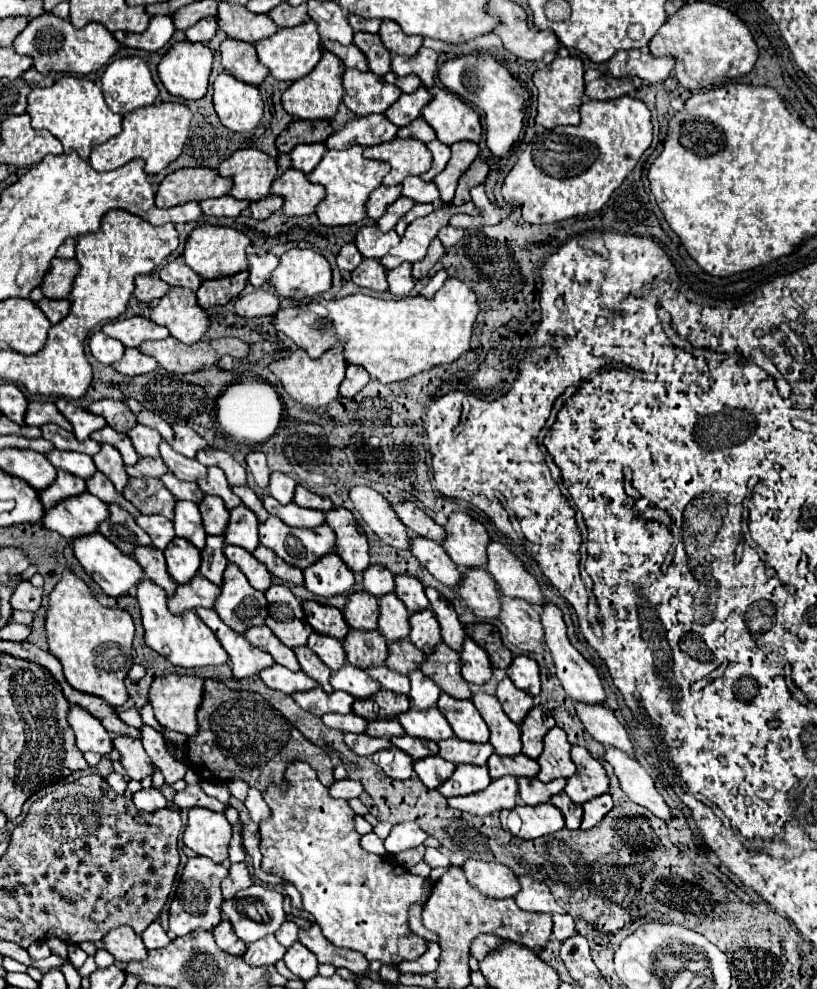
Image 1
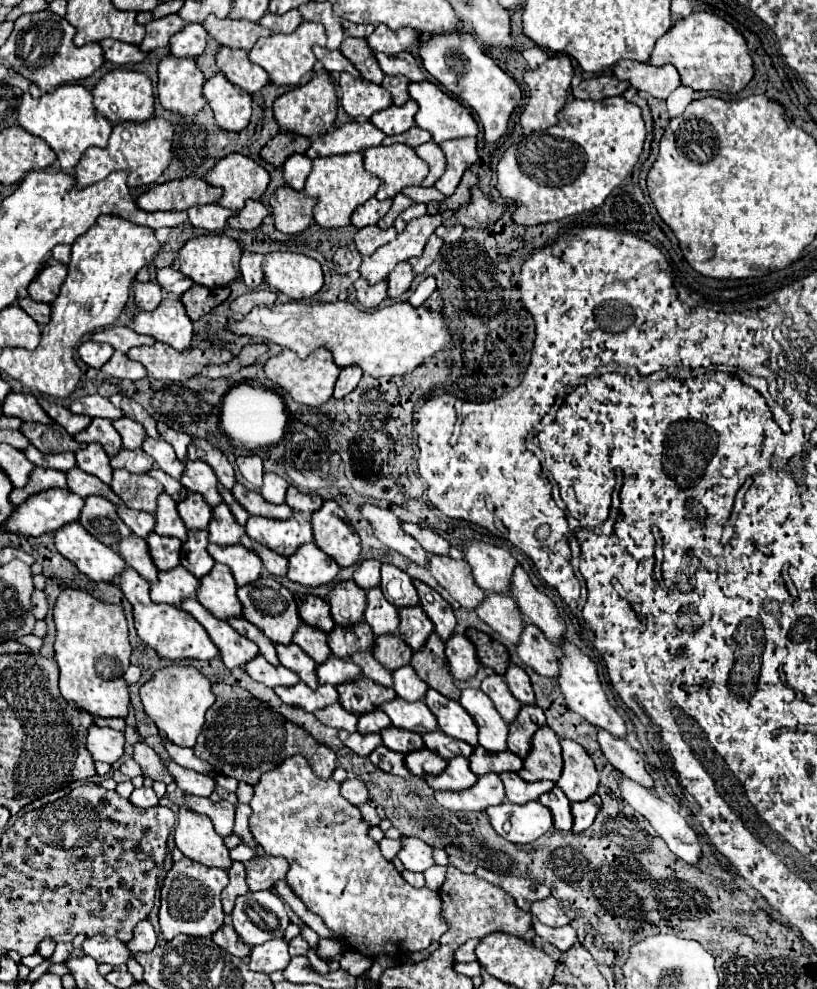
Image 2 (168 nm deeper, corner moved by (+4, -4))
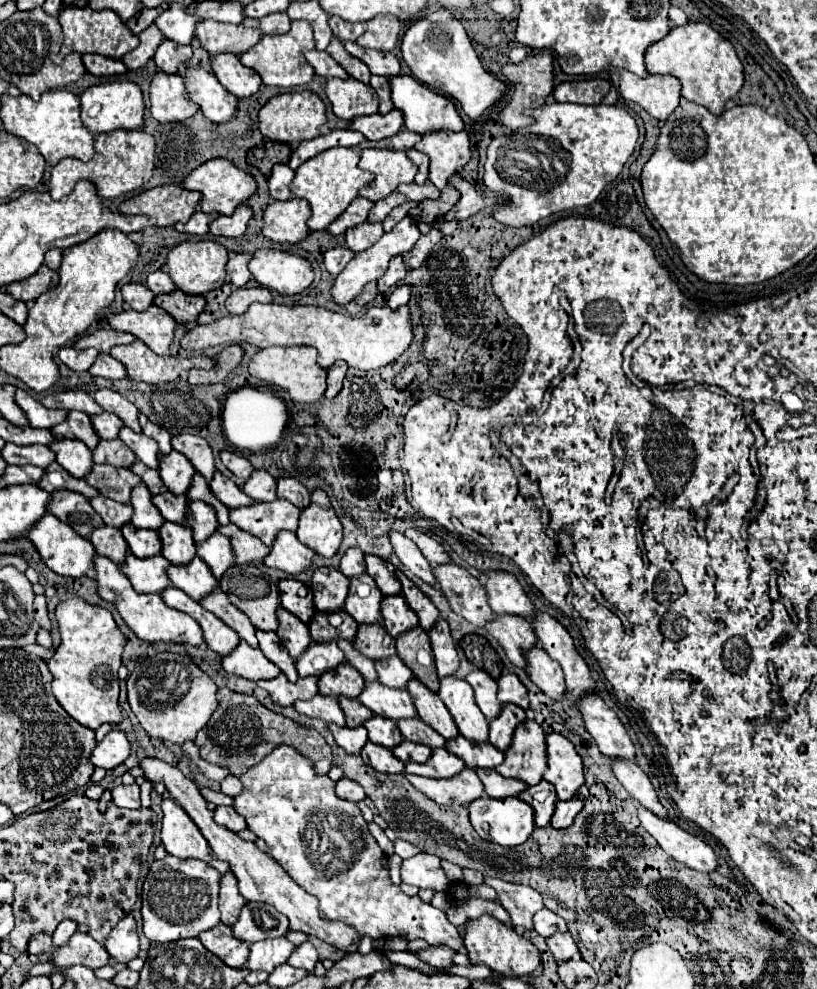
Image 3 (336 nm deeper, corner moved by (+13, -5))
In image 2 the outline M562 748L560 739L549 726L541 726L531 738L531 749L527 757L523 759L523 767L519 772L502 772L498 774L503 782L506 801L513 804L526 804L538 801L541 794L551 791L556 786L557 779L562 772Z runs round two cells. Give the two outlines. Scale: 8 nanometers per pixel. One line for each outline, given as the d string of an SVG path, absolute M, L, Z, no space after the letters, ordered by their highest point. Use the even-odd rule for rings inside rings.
M541 726L531 738L531 749L523 759L523 767L519 772L526 782L550 780L557 783L562 772L562 748L560 739L549 726Z
M502 772L498 774L503 782L506 801L513 804L526 804L531 801L538 801L541 794L551 791L556 783L550 780L538 780L538 782L526 782L515 772Z

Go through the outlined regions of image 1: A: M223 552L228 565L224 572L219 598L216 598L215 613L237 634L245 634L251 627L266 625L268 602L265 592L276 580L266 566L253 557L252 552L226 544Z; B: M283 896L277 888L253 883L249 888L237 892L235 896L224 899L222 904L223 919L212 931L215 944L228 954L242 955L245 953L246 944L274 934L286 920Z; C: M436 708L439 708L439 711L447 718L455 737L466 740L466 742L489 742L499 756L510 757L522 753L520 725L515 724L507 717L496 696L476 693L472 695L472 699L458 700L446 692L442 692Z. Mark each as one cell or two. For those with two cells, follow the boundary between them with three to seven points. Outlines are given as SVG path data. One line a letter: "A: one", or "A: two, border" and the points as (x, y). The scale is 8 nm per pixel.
A: two, border (228, 563), (233, 563), (253, 587), (264, 593)
B: two, border (223, 918), (225, 917), (228, 920), (232, 931), (246, 943)
C: two, border (472, 699), (474, 707), (489, 730), (489, 741)

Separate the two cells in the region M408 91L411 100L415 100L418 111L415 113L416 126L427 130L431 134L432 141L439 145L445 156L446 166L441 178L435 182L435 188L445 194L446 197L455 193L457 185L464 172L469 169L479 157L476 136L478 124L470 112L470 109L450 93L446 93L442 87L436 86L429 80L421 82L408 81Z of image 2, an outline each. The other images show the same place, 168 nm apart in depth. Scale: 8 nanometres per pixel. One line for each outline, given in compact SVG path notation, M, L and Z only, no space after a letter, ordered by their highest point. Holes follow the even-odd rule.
M429 80L421 82L408 81L408 91L410 99L415 100L418 105L418 111L415 113L416 126L427 130L435 144L439 145L445 141L477 136L478 124L470 109L458 101L456 97L446 93L439 85L436 86L436 84L429 82Z
M475 137L458 138L439 144L445 156L446 166L441 178L435 182L435 188L446 197L455 193L457 185L464 172L469 169L479 157Z

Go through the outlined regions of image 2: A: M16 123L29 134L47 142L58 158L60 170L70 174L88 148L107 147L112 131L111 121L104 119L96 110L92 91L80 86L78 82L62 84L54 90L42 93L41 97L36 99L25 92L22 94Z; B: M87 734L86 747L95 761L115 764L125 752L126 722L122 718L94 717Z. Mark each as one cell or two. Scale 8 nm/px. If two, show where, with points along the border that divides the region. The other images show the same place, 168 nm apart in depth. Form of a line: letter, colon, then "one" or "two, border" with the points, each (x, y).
A: one
B: two, border (94, 725), (109, 727), (123, 731)

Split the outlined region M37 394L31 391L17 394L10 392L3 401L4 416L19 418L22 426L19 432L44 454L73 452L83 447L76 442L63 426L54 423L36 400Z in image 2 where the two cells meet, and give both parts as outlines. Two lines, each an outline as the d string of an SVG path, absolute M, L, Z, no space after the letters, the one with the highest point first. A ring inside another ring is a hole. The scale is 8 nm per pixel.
M11 391L3 401L4 416L19 418L22 422L54 423L52 418L48 417L45 410L41 408L36 397L37 394L31 391L21 394Z
M22 422L19 432L29 440L30 445L35 446L44 454L57 454L61 452L73 452L83 447L82 443L76 442L63 426L51 423L41 424L37 422Z

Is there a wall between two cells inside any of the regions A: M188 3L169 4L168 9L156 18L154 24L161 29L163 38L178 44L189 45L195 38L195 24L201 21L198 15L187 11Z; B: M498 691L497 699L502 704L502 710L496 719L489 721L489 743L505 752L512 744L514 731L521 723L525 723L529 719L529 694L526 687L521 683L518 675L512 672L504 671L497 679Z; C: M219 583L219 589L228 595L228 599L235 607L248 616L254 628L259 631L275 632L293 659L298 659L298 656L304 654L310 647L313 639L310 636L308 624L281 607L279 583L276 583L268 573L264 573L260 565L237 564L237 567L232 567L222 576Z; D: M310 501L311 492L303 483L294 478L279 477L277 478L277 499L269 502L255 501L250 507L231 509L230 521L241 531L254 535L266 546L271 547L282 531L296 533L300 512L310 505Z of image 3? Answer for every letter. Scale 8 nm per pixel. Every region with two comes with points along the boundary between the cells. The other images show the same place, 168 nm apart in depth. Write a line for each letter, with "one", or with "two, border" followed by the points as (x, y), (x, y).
A: one
B: two, border (502, 704), (513, 702), (528, 711)
C: two, border (280, 605), (277, 609), (278, 626), (274, 631)
D: two, border (277, 498), (289, 500), (301, 509)

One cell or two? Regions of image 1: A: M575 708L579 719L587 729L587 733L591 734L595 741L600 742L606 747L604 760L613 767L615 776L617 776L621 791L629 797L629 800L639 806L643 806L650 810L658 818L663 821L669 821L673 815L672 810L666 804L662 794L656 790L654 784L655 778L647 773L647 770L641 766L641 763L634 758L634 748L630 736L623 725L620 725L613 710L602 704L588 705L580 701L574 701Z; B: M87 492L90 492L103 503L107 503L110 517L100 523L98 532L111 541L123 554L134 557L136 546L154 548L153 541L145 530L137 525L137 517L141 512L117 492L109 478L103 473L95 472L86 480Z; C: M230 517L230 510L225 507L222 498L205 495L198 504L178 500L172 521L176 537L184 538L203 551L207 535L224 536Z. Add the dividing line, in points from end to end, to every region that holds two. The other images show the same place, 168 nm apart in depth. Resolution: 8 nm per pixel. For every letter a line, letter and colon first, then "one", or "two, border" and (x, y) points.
A: two, border (606, 747), (614, 745), (633, 757)
B: two, border (108, 505), (110, 503), (117, 503), (136, 518)
C: two, border (198, 504), (199, 516), (202, 520), (204, 531), (207, 534)

